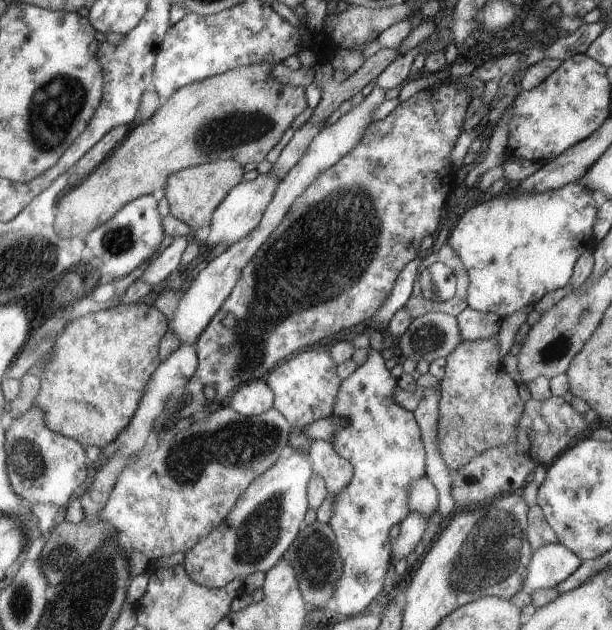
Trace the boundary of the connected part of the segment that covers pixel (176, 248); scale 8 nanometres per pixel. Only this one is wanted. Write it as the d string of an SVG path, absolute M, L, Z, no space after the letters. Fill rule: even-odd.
M175 237L166 249L159 252L157 259L153 259L153 262L147 265L147 269L143 271L138 280L149 283L153 287L163 283L179 267L181 255L183 255L187 245L187 237Z

